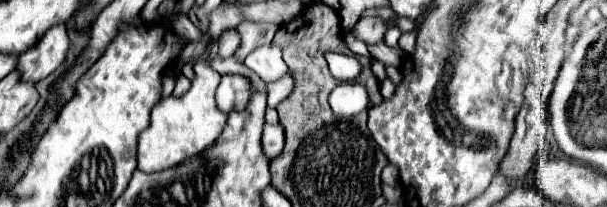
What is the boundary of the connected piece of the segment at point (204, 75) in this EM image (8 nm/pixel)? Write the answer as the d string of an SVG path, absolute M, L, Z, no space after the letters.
M219 39L213 41L209 59L197 63L195 79L183 97L165 97L151 113L151 125L139 135L139 169L145 173L169 169L173 165L179 165L183 159L193 157L201 153L205 147L213 145L215 139L221 135L223 125L227 123L227 117L217 109L215 105L215 89L219 85L221 75L213 69L213 61L217 57Z

